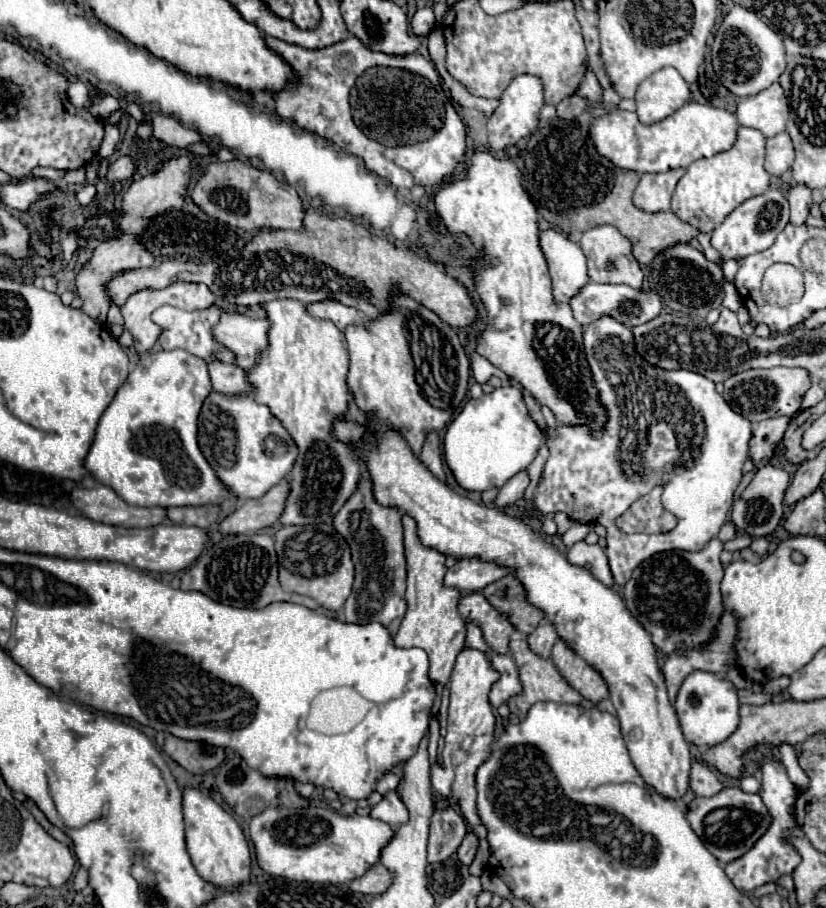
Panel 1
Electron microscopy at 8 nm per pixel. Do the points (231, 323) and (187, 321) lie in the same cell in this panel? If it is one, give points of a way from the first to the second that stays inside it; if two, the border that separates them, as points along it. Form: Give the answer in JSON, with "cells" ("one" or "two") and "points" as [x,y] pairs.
{"cells":"two","points":[[225,348],[222,343],[215,339],[215,325],[218,325],[219,317],[222,317],[223,313],[237,313],[239,311]]}

